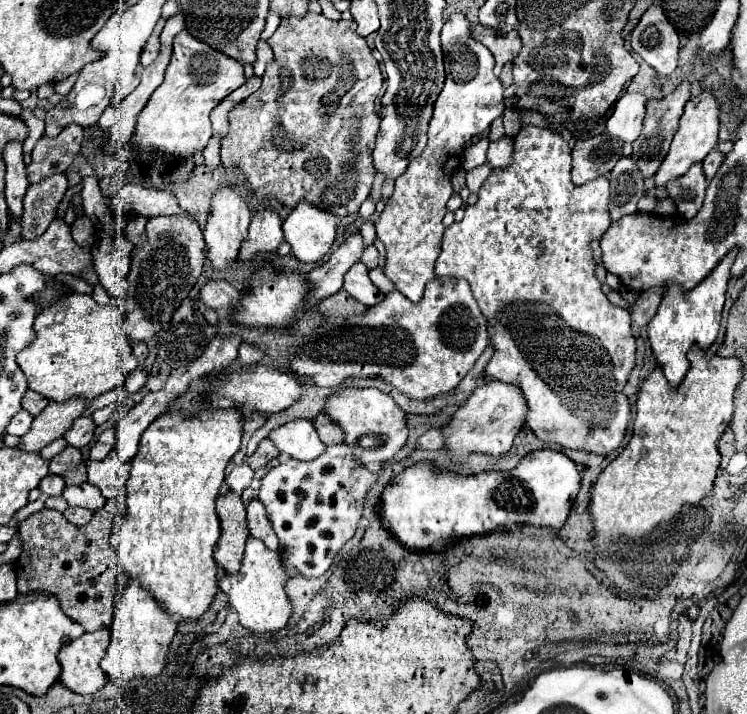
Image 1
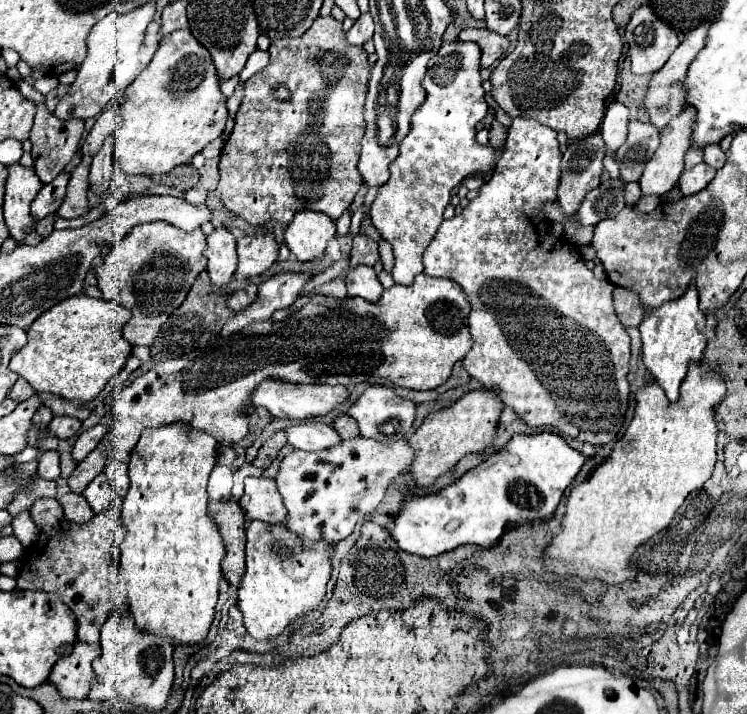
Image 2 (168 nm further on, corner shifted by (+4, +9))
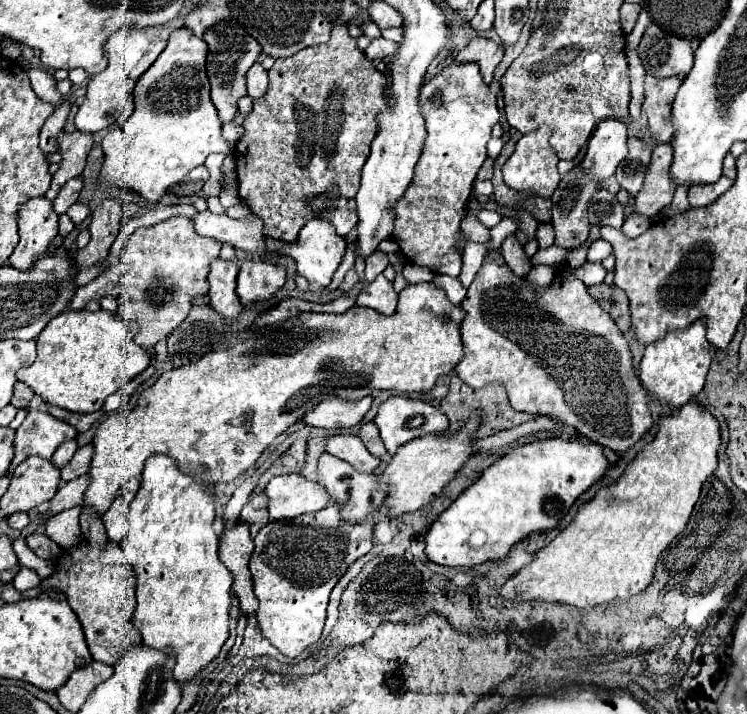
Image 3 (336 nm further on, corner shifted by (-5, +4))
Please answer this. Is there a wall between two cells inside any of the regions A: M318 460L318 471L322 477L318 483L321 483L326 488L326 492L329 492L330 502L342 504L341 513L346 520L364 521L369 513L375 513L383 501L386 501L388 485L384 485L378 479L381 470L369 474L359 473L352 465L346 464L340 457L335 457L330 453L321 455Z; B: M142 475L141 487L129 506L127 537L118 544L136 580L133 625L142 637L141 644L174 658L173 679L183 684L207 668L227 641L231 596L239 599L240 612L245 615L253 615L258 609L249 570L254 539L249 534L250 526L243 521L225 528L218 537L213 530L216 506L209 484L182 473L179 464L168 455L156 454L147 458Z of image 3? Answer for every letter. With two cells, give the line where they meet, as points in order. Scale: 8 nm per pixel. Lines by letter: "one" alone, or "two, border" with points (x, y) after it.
A: one
B: two, border (220, 537), (217, 547), (218, 556), (231, 575), (230, 592), (232, 594)

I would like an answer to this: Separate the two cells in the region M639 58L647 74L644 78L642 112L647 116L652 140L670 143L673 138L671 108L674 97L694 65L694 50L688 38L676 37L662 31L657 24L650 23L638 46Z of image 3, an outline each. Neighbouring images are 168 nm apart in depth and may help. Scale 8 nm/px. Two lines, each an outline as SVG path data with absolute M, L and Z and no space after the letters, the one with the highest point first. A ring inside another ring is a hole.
M650 23L638 46L642 67L648 74L660 78L679 76L684 79L694 65L694 50L688 38L676 37L662 31L657 24Z
M648 73L645 75L642 112L647 116L651 138L657 143L670 143L673 138L671 108L681 83L679 76L660 78Z

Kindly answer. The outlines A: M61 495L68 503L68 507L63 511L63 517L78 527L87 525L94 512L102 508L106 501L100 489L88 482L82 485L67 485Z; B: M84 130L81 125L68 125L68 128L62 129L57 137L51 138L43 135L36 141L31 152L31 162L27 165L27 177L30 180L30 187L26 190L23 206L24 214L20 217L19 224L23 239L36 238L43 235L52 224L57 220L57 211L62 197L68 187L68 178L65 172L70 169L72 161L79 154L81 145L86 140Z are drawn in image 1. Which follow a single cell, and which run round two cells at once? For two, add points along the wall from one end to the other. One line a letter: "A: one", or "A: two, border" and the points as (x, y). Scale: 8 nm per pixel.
A: two, border (68, 506), (82, 506), (94, 511)
B: two, border (64, 174), (57, 173), (48, 176), (40, 182), (32, 182), (30, 184)

